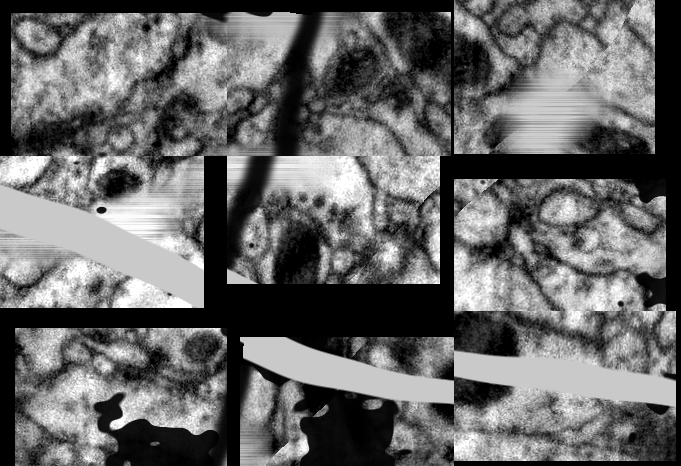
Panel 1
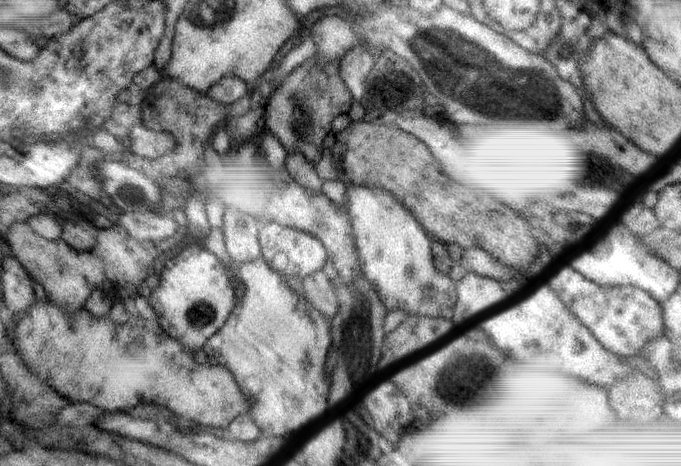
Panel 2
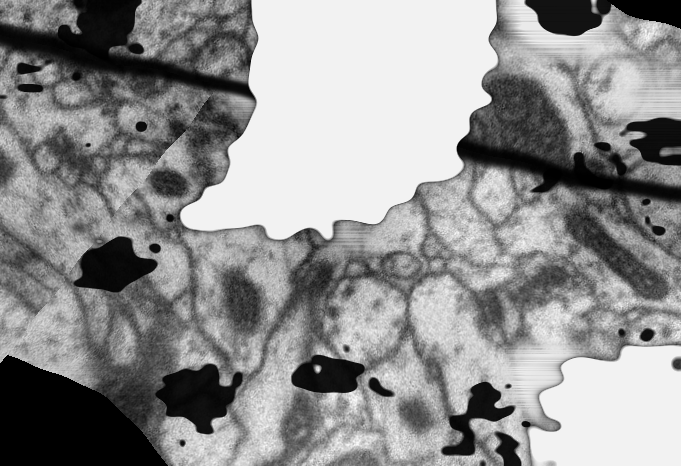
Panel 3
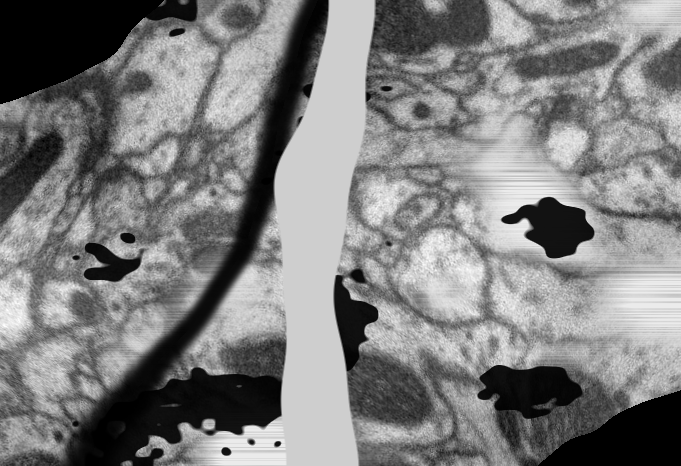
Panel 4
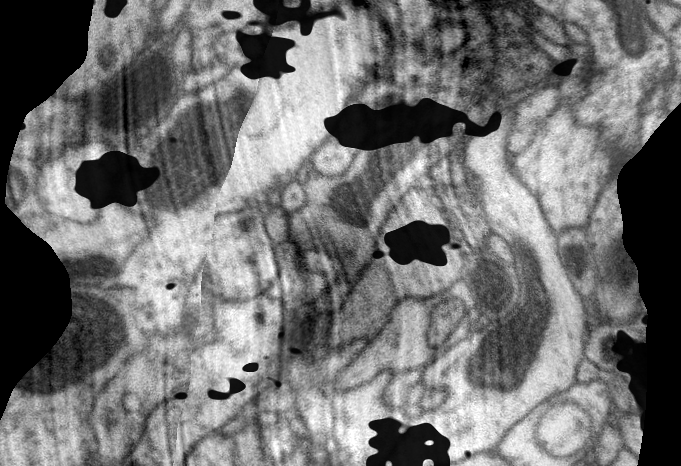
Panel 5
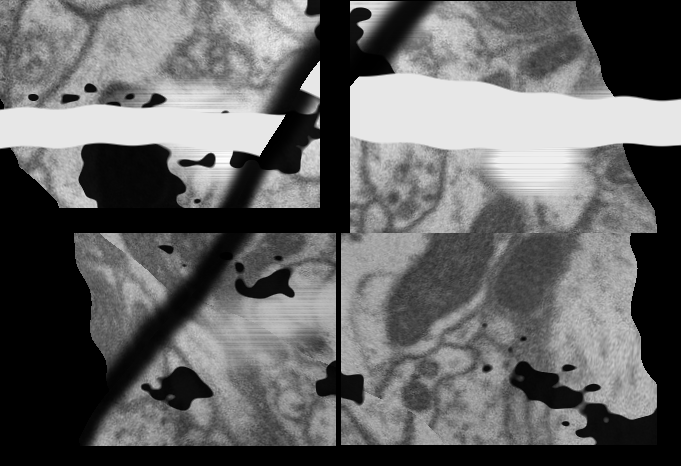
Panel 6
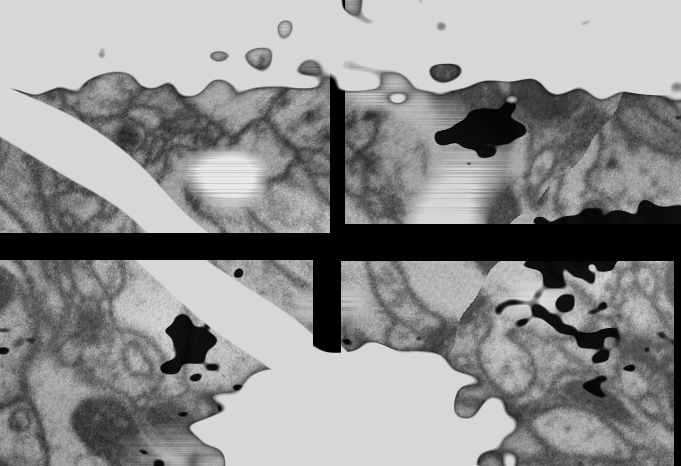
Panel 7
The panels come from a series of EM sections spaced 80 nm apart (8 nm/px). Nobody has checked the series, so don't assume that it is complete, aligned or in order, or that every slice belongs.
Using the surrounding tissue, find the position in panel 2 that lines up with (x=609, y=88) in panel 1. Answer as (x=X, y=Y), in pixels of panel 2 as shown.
(x=659, y=138)

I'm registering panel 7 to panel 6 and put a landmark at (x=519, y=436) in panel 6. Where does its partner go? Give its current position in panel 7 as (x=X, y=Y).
(x=677, y=144)

